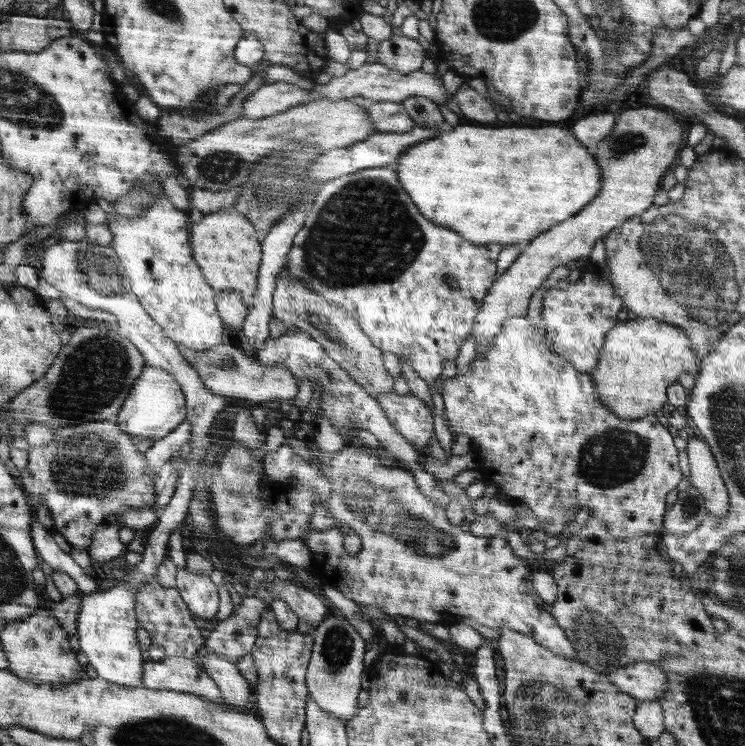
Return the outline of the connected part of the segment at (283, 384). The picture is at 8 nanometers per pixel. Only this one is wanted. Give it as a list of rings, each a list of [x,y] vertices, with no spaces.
[[[233,341],[220,343],[201,351],[195,351],[190,347],[177,343],[178,350],[189,362],[190,366],[195,367],[202,384],[212,393],[230,398],[244,398],[259,405],[277,403],[281,400],[291,400],[296,396],[298,385],[293,374],[285,367],[262,366],[256,359],[242,358],[242,345]]]

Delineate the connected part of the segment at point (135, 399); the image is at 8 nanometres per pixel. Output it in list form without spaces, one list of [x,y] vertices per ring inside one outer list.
[[[146,365],[116,416],[118,426],[136,442],[148,438],[161,439],[172,433],[188,417],[188,406],[184,406],[184,392],[180,390],[180,385],[169,371]]]

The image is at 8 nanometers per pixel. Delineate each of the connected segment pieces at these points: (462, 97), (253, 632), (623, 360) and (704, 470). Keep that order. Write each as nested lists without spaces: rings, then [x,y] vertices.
[[[466,82],[458,87],[453,100],[456,100],[463,116],[471,120],[474,118],[474,120],[480,120],[484,124],[484,122],[490,122],[490,120],[496,118],[497,112],[494,111],[494,106],[488,104],[487,99],[472,89]]]
[[[258,596],[243,597],[240,606],[234,609],[228,618],[219,621],[214,630],[211,630],[206,639],[208,654],[218,654],[218,656],[222,656],[232,663],[236,663],[240,658],[250,655],[257,637],[260,617],[263,617],[262,613],[267,610],[271,610],[270,599],[264,601],[261,597],[259,599]]]
[[[636,318],[618,323],[608,336],[600,354],[600,361],[596,368],[589,373],[595,382],[595,389],[599,399],[608,405],[617,417],[634,420],[650,415],[650,412],[659,410],[666,402],[666,391],[671,385],[678,382],[683,373],[698,374],[700,364],[691,347],[691,340],[682,327],[674,323],[660,322],[656,318]]]
[[[695,436],[689,437],[687,442],[685,451],[688,453],[688,474],[692,486],[704,494],[708,514],[723,519],[729,511],[729,494],[717,462],[705,440]]]

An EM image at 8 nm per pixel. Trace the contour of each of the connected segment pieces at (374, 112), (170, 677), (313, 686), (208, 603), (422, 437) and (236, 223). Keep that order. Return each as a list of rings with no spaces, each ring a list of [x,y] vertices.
[[[370,102],[366,109],[378,133],[408,132],[415,125],[402,103]]]
[[[166,657],[148,663],[142,670],[142,687],[194,694],[219,704],[226,703],[209,675],[193,659],[184,657]]]
[[[330,615],[312,632],[315,634],[313,661],[310,662],[306,674],[310,699],[317,702],[326,714],[338,718],[342,724],[348,726],[350,720],[356,716],[356,712],[360,712],[358,697],[362,690],[364,653],[368,650],[364,645],[365,640],[345,616]]]
[[[186,567],[178,568],[176,573],[176,589],[189,604],[189,609],[198,618],[210,619],[218,612],[218,590],[216,584],[210,582],[208,575],[196,575]]]
[[[394,392],[379,394],[376,400],[382,410],[386,413],[388,420],[394,425],[394,428],[404,436],[416,450],[425,450],[428,440],[434,434],[434,422],[432,422],[432,412],[430,406],[421,398],[412,393],[405,395],[396,394]]]
[[[234,207],[208,213],[190,230],[190,246],[209,285],[218,294],[228,289],[237,290],[250,309],[254,303],[255,289],[259,286],[259,266],[263,258],[261,242],[253,223]]]

